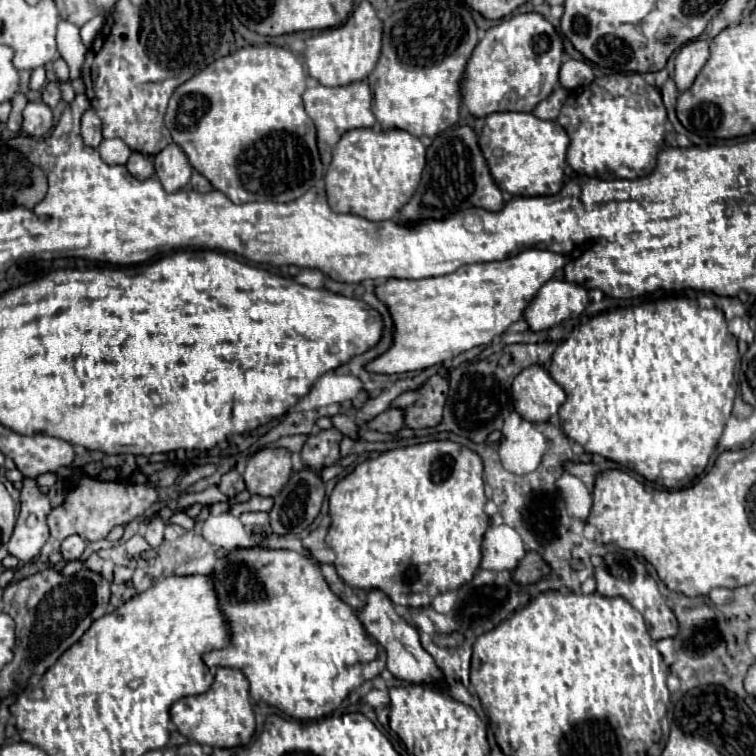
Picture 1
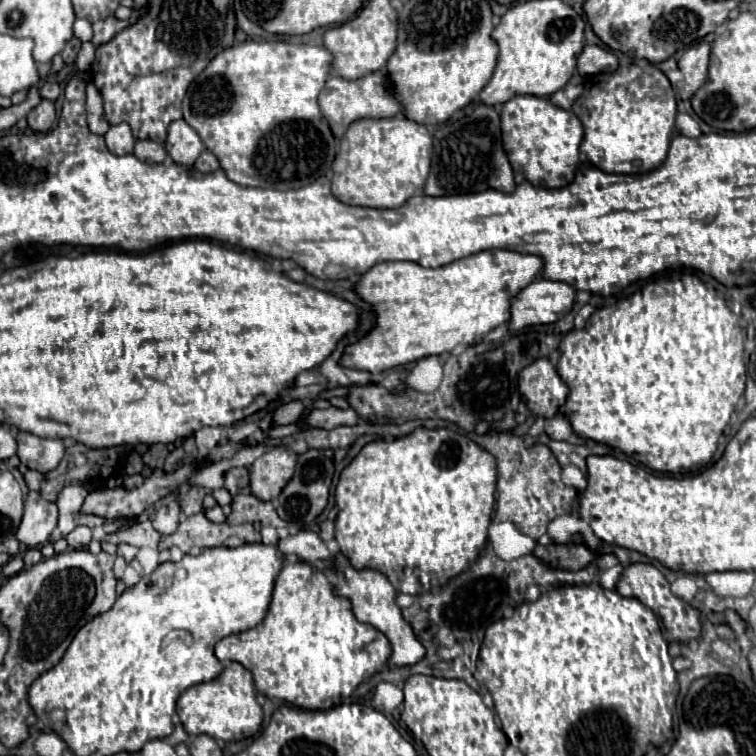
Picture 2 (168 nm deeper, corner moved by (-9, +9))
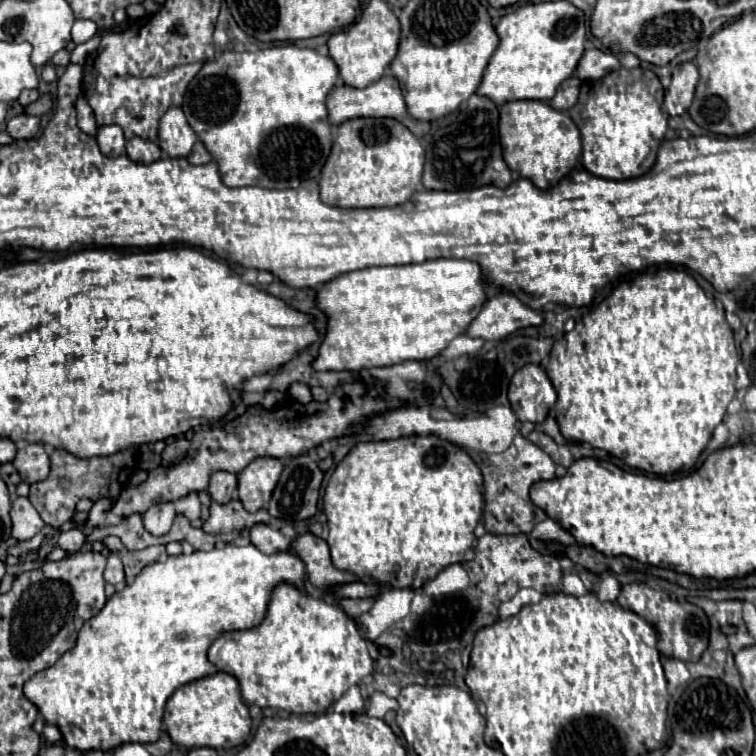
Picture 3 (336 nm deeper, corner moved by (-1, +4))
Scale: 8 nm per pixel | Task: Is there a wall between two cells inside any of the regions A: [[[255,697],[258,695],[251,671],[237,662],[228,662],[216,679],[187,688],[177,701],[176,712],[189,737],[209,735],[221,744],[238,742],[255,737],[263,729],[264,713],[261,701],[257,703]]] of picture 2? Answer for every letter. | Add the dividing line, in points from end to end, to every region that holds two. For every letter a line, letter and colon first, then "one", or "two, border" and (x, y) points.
A: one

